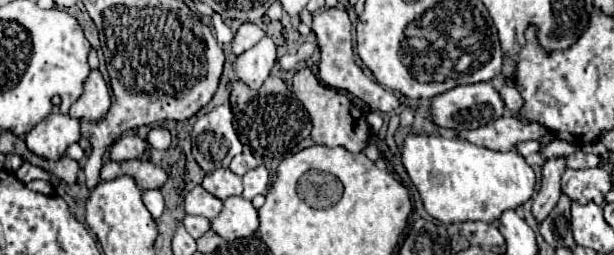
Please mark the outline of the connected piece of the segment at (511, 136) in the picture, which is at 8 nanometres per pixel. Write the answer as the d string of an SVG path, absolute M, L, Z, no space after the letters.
M499 118L477 130L463 130L457 134L459 138L489 150L513 150L517 142L539 140L543 134L547 134L547 128L537 122L523 122L519 118Z

